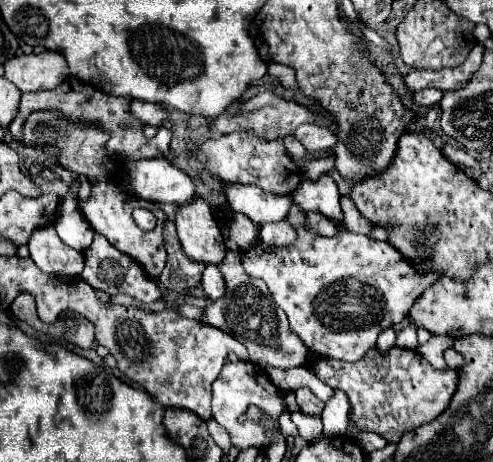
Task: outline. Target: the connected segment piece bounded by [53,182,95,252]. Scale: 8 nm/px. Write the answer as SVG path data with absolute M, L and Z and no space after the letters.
M73 182L69 186L69 192L63 196L63 200L59 204L57 220L55 220L53 226L55 226L57 234L59 234L59 238L67 246L83 252L91 244L95 232L79 212L79 194L77 194L79 186L81 186L79 182Z

